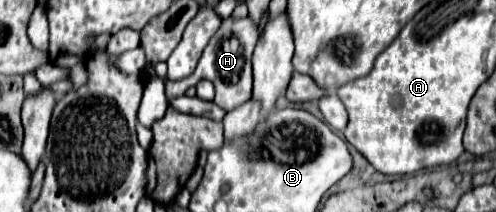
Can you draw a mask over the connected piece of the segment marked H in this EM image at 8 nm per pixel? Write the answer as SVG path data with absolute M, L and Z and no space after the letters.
M226 17L222 19L222 25L218 27L216 35L208 41L200 61L198 61L198 67L196 71L182 79L182 81L166 81L166 97L180 97L186 93L188 87L194 87L198 81L202 79L208 79L214 83L214 89L216 89L216 105L224 111L230 111L230 109L236 109L238 105L246 103L250 97L252 97L252 51L254 51L254 45L258 41L258 25L250 19L250 17L244 17L244 19L234 19L234 17Z

